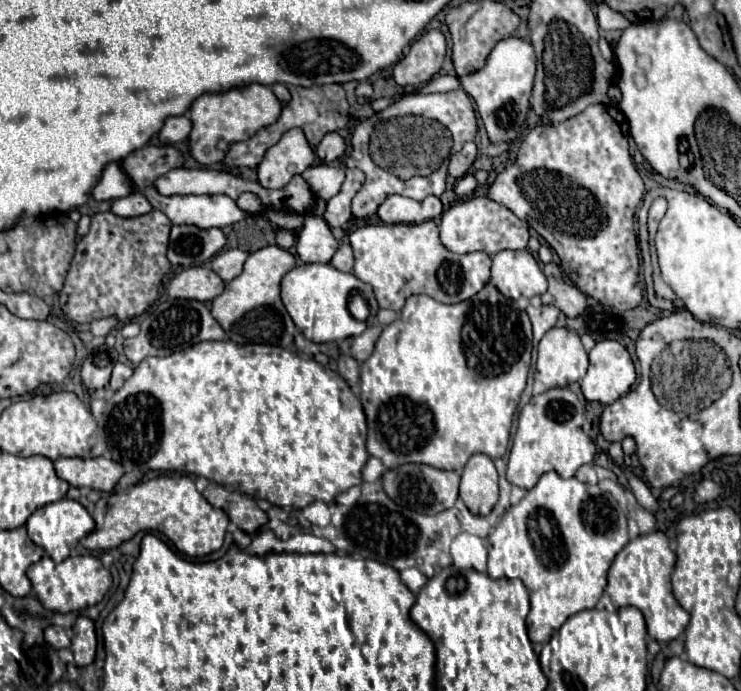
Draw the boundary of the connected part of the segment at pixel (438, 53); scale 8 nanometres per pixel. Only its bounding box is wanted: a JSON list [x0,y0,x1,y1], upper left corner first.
[397,29,447,85]

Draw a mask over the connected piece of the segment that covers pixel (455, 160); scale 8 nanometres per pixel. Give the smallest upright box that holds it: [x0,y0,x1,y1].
[449,141,477,179]

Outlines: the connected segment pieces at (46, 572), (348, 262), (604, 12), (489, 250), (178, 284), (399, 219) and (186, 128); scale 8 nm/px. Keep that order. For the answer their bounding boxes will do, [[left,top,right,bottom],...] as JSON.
[[27,555,111,613],[331,243,353,271],[597,1,631,31],[441,195,529,255],[167,267,225,303],[377,195,442,223],[159,115,191,145]]

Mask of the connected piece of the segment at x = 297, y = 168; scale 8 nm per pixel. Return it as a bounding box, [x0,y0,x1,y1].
[257,131,315,189]

